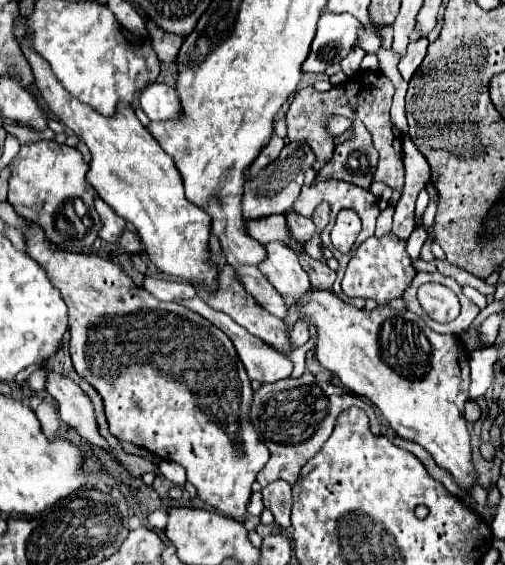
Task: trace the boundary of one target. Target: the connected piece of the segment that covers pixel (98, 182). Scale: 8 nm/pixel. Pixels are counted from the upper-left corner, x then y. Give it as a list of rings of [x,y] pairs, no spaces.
[[[18,16],[18,22],[26,32],[20,40],[20,50],[34,72],[34,84],[40,90],[48,110],[78,138],[82,138],[92,152],[90,170],[86,174],[88,184],[108,206],[112,206],[112,210],[116,210],[116,214],[136,226],[150,260],[162,272],[188,278],[194,286],[204,284],[208,286],[208,290],[214,290],[218,272],[210,262],[208,252],[210,216],[186,200],[182,178],[174,166],[174,160],[140,124],[130,104],[118,102],[114,116],[104,116],[92,106],[86,106],[84,102],[68,94],[52,74],[48,62],[34,52],[32,34],[26,28],[28,16]]]

